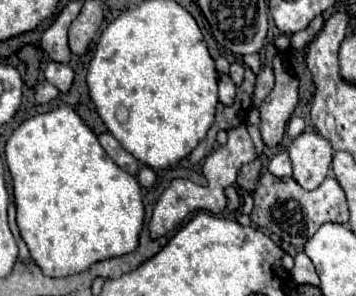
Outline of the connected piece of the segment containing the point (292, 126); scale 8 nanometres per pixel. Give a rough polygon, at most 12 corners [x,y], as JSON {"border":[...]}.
{"border":[[293,116],[287,134],[295,138],[305,130],[303,118]]}

